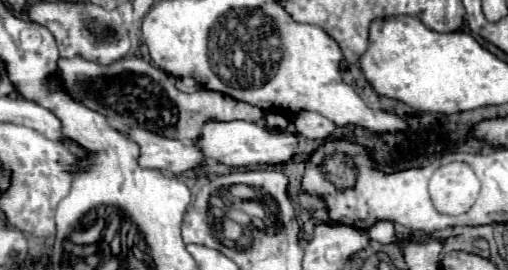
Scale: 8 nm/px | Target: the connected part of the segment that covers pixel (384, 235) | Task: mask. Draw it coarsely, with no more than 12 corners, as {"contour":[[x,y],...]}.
{"contour":[[389,221],[375,223],[369,231],[373,241],[389,244],[395,241]]}

